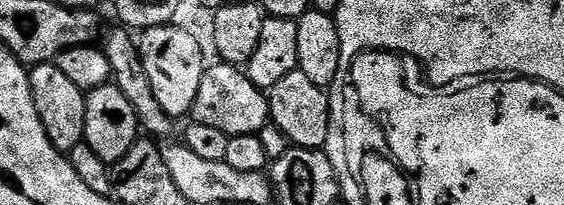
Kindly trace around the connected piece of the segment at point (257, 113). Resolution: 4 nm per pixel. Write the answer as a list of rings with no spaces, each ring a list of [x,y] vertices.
[[[221,60],[215,63],[215,66],[207,65],[202,71],[200,88],[196,91],[196,100],[189,117],[200,124],[220,128],[220,132],[231,138],[259,134],[270,122],[270,99],[267,91],[256,88],[245,69],[229,66]]]

